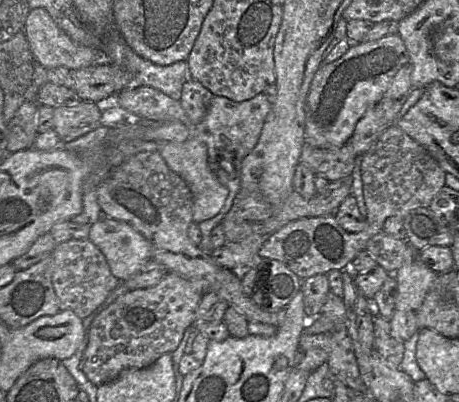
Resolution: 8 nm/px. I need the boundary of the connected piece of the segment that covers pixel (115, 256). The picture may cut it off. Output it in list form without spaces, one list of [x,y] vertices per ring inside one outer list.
[[[100,218],[91,225],[88,240],[102,252],[112,275],[120,283],[151,259],[149,242],[124,222]]]

